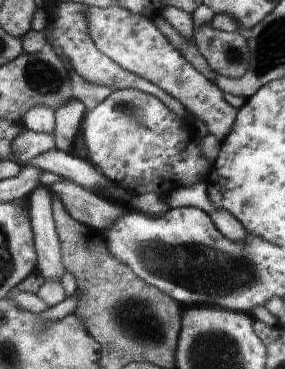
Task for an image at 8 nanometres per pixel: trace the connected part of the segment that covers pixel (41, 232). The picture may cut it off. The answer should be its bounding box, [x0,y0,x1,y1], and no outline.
[28,184,68,281]

